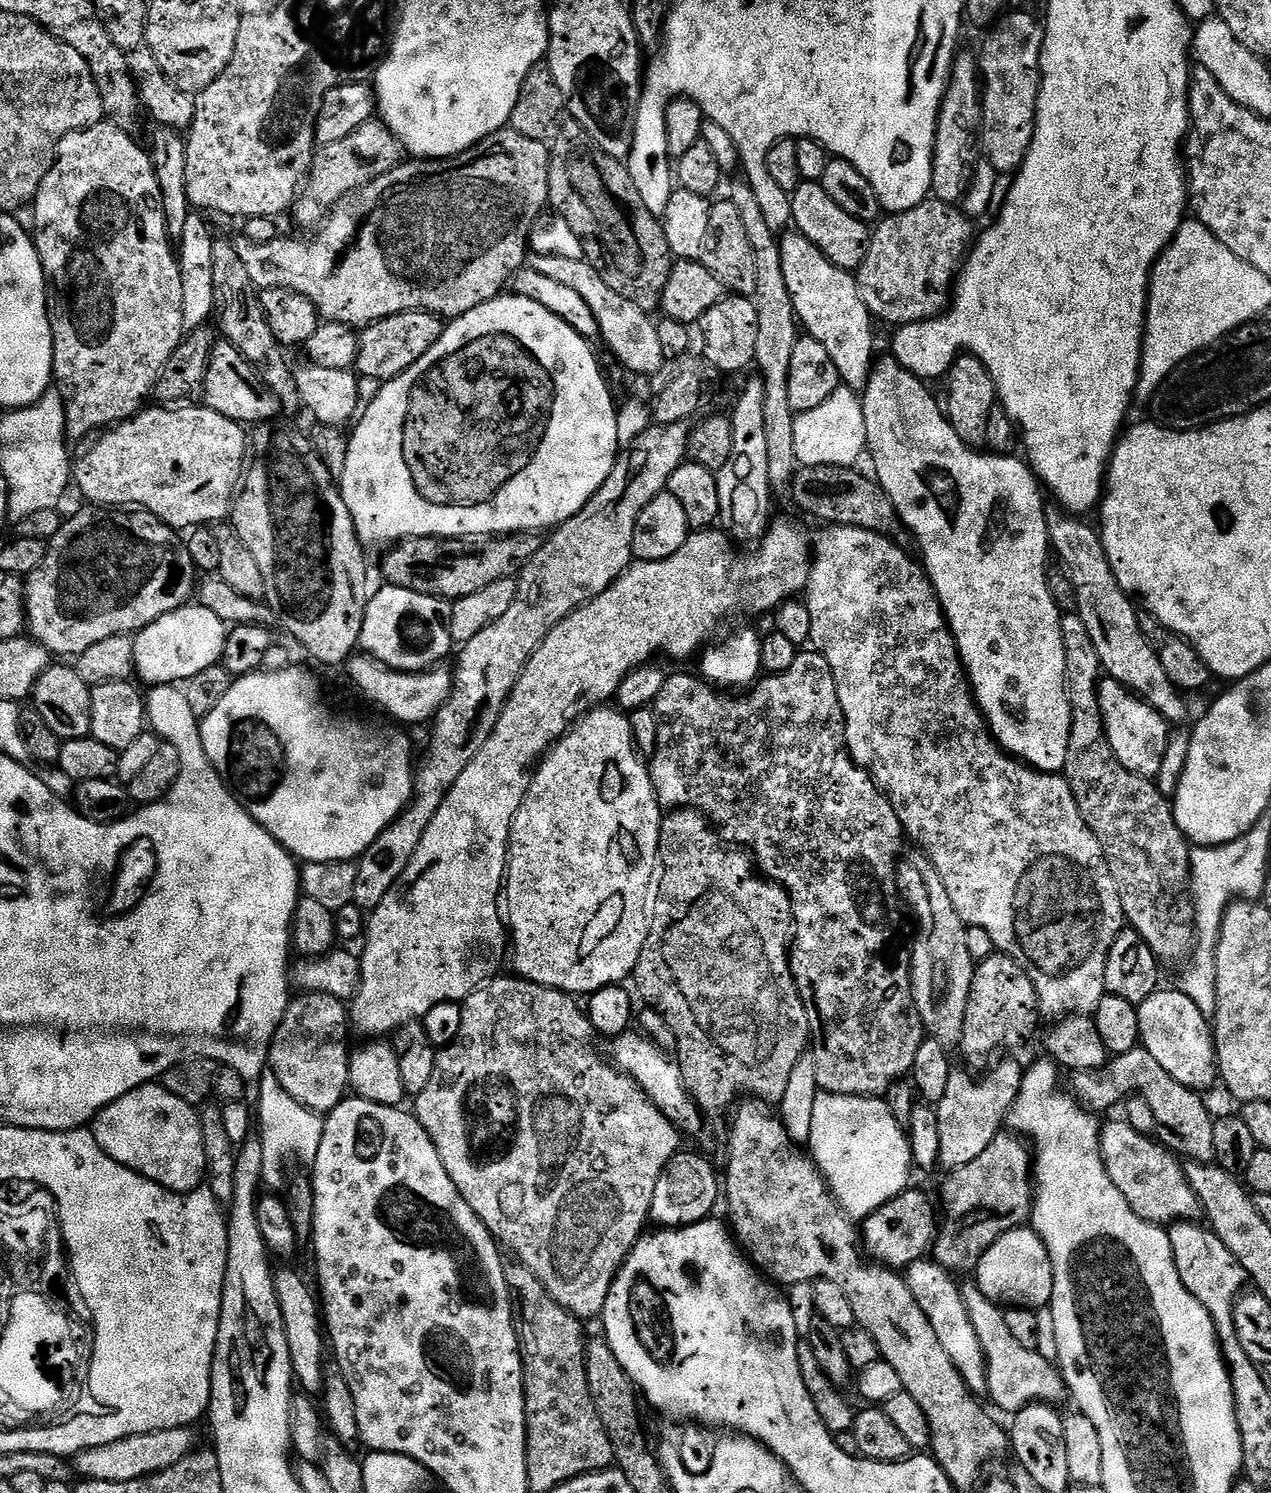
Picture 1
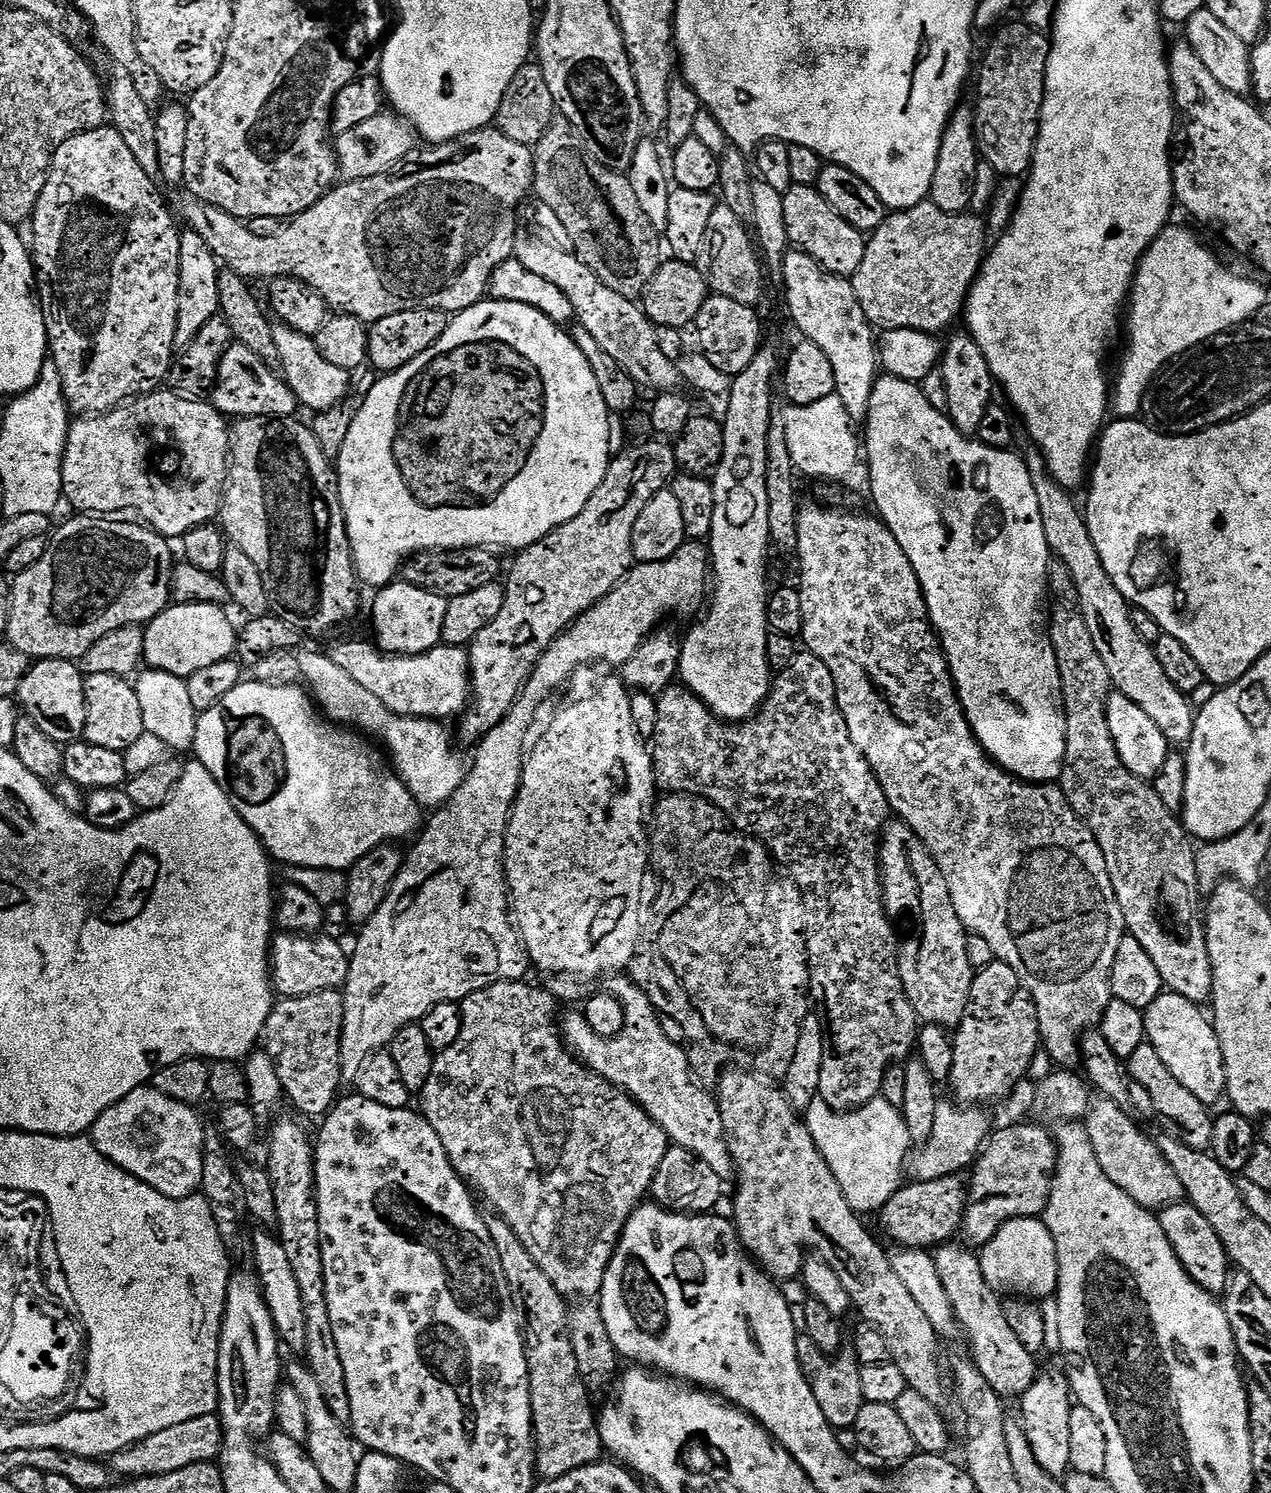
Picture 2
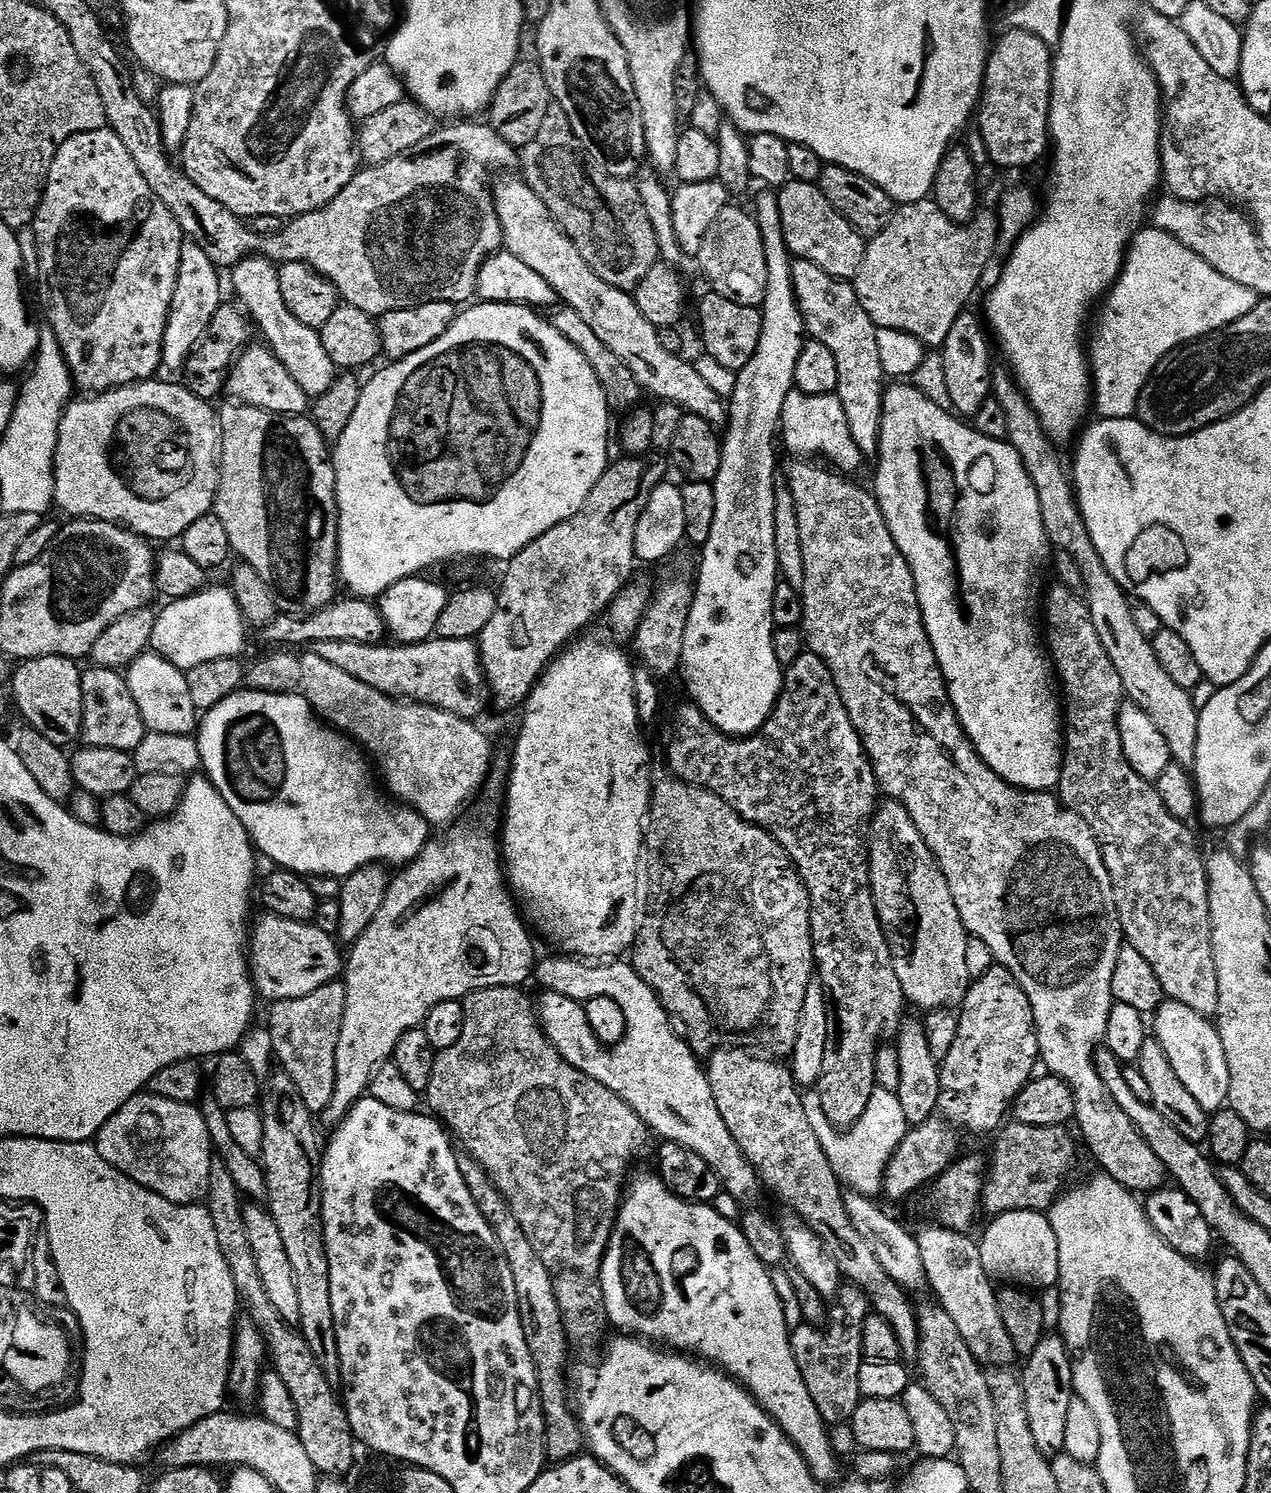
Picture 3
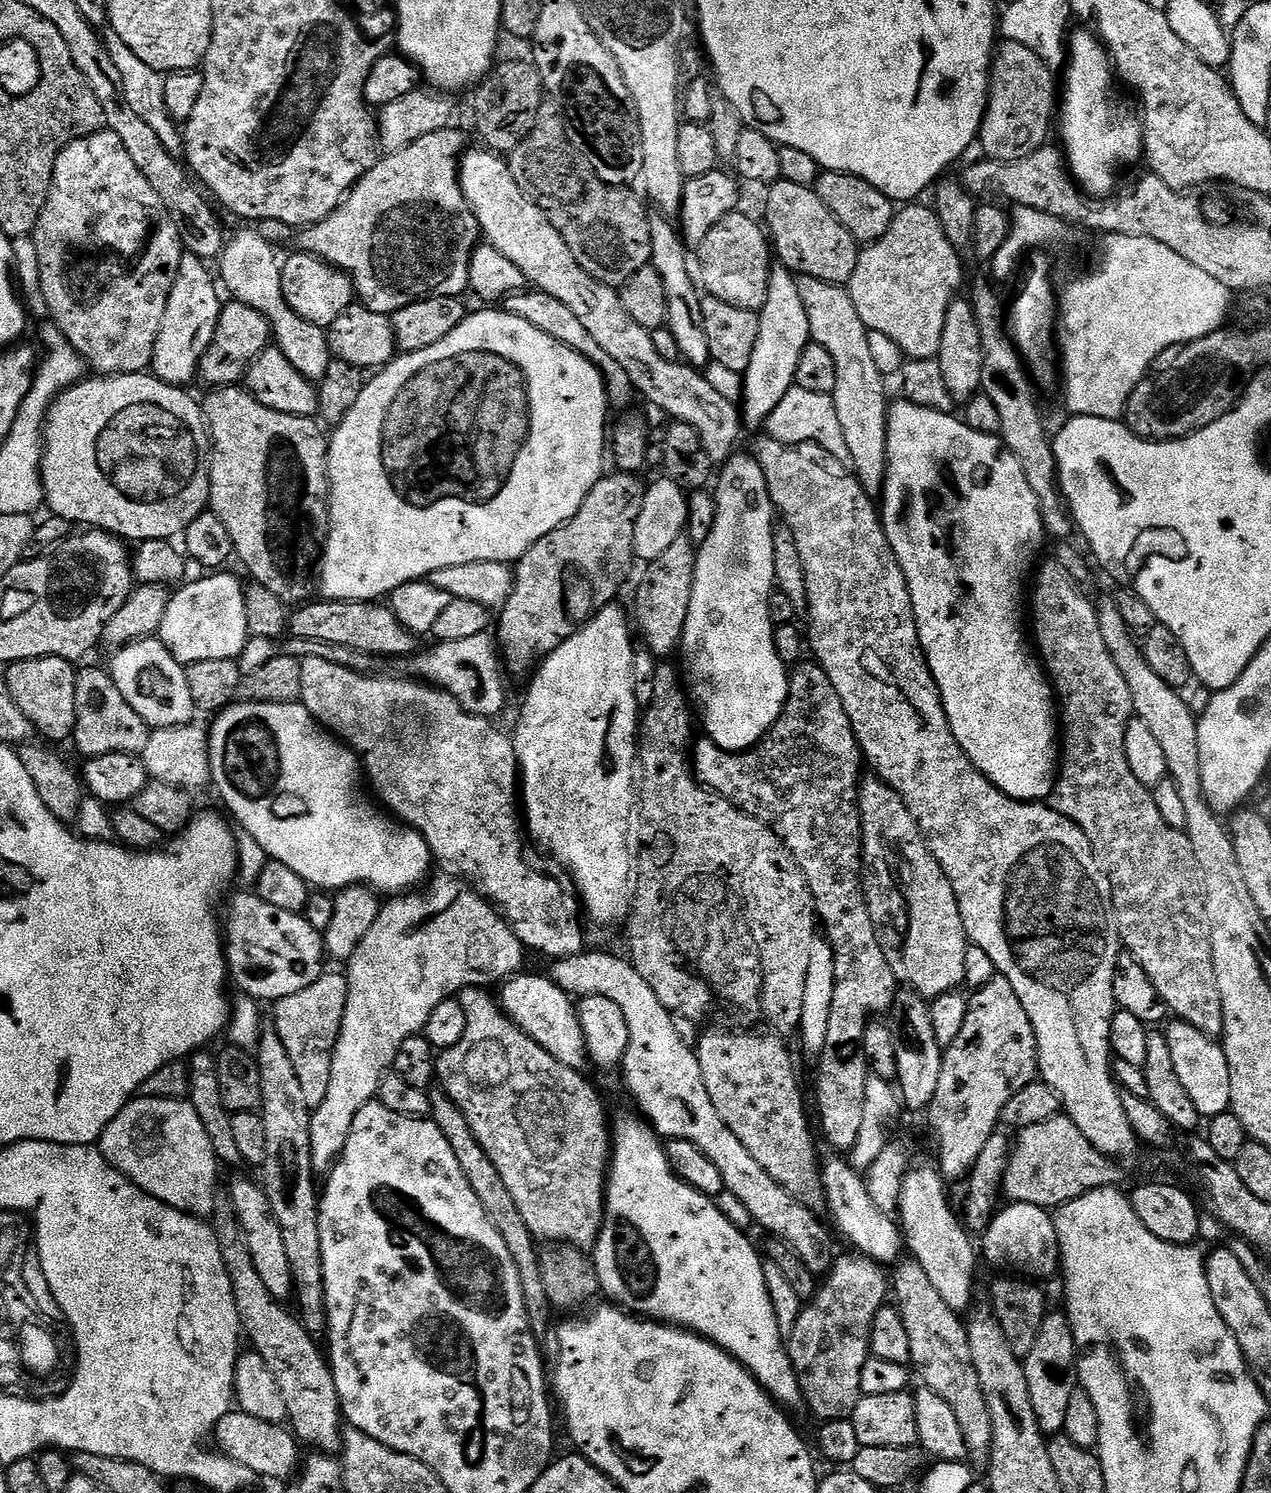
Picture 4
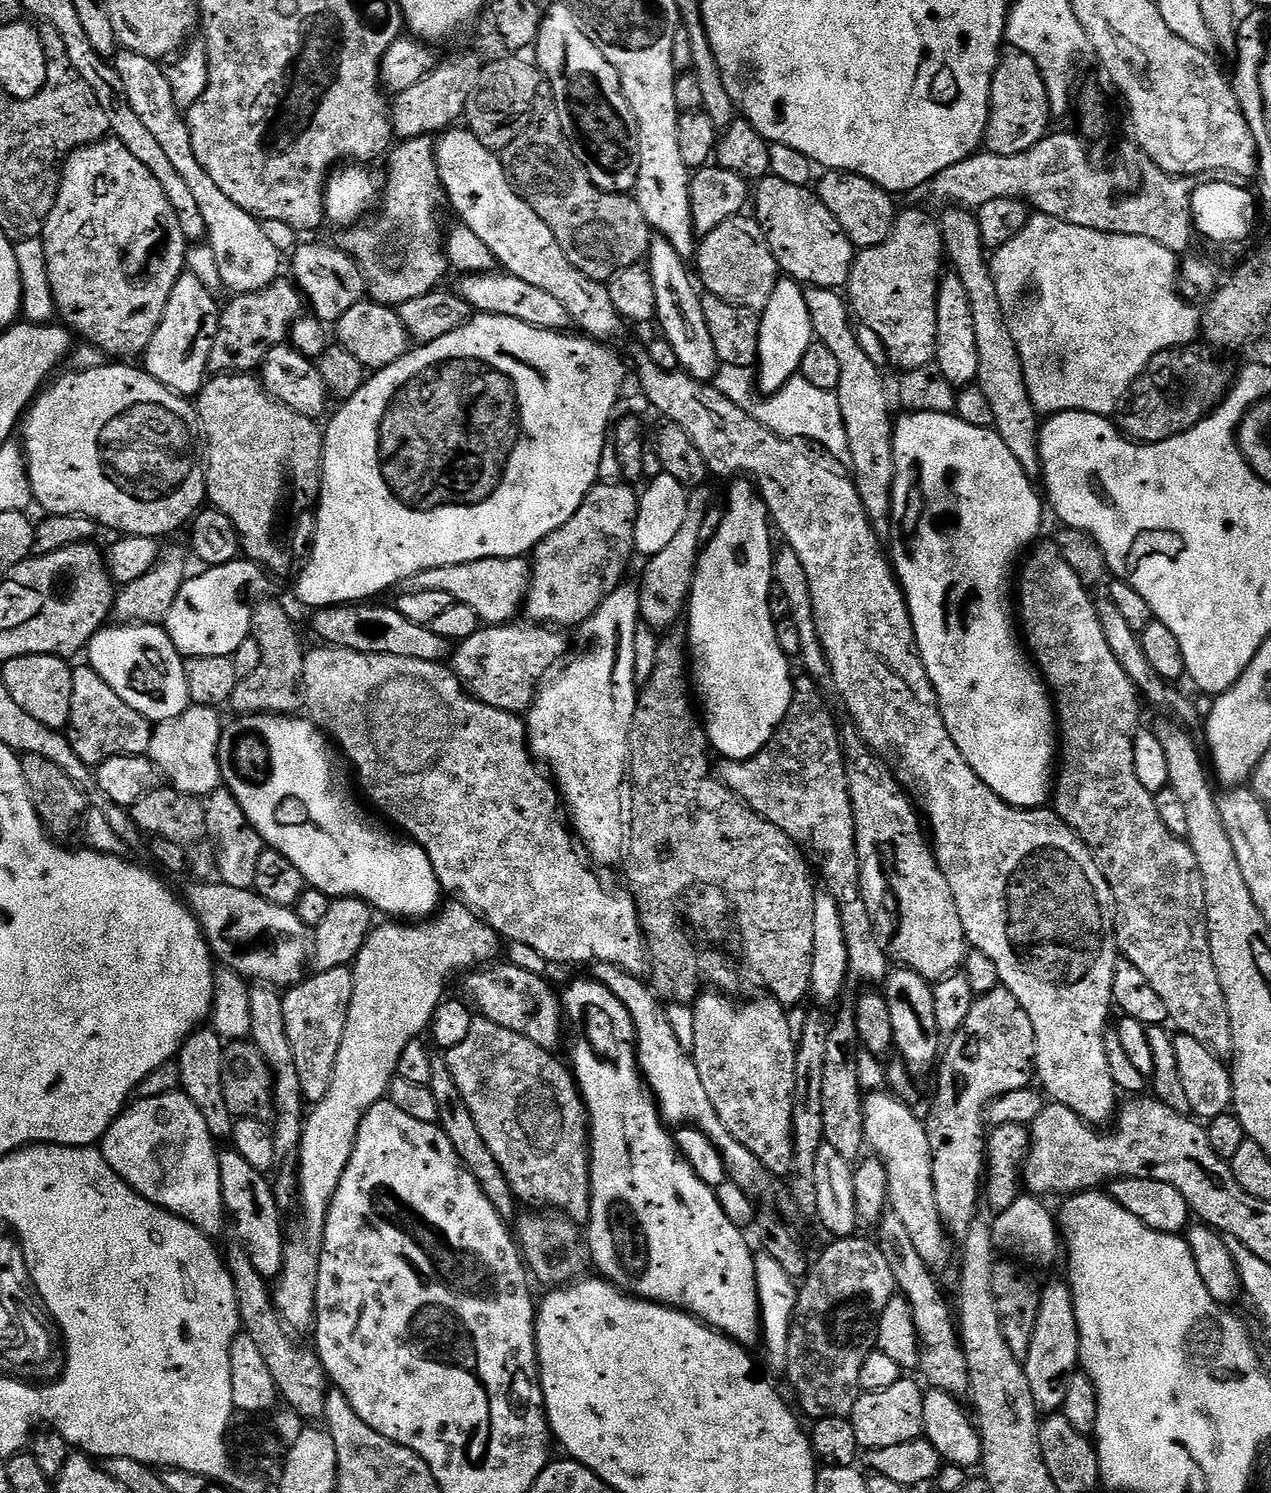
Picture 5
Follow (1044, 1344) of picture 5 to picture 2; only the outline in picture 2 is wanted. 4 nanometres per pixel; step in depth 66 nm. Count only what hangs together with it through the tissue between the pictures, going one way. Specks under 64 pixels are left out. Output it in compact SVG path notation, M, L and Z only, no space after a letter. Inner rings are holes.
M1056 1368L1037 1371L1036 1380L1019 1397L1020 1417L1018 1423L1024 1430L1034 1459L1046 1474L1063 1477L1070 1469L1070 1410L1074 1407L1074 1397L1068 1386L1067 1375Z

